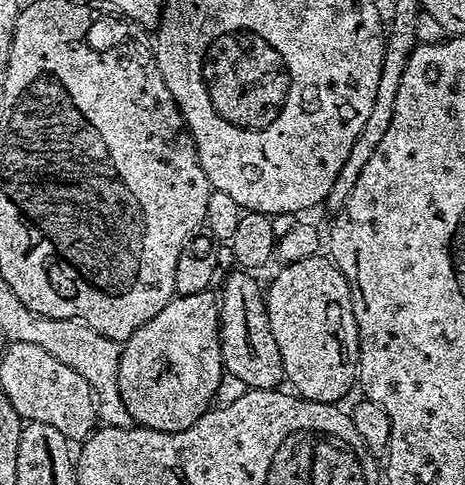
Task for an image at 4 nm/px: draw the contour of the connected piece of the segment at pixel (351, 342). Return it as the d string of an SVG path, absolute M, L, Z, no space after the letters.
M314 256L298 262L286 262L267 286L265 303L267 316L271 320L271 332L275 332L275 344L279 344L279 356L283 356L283 368L288 385L300 397L310 398L312 402L340 403L359 378L359 336L357 321L353 311L353 301L349 291L349 281L340 270L325 256Z

